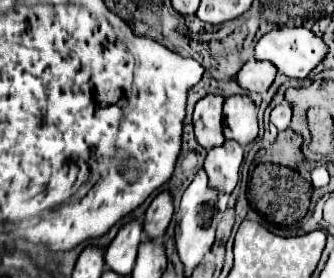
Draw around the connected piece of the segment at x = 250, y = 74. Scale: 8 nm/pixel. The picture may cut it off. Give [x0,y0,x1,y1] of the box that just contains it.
[236,61,276,93]

